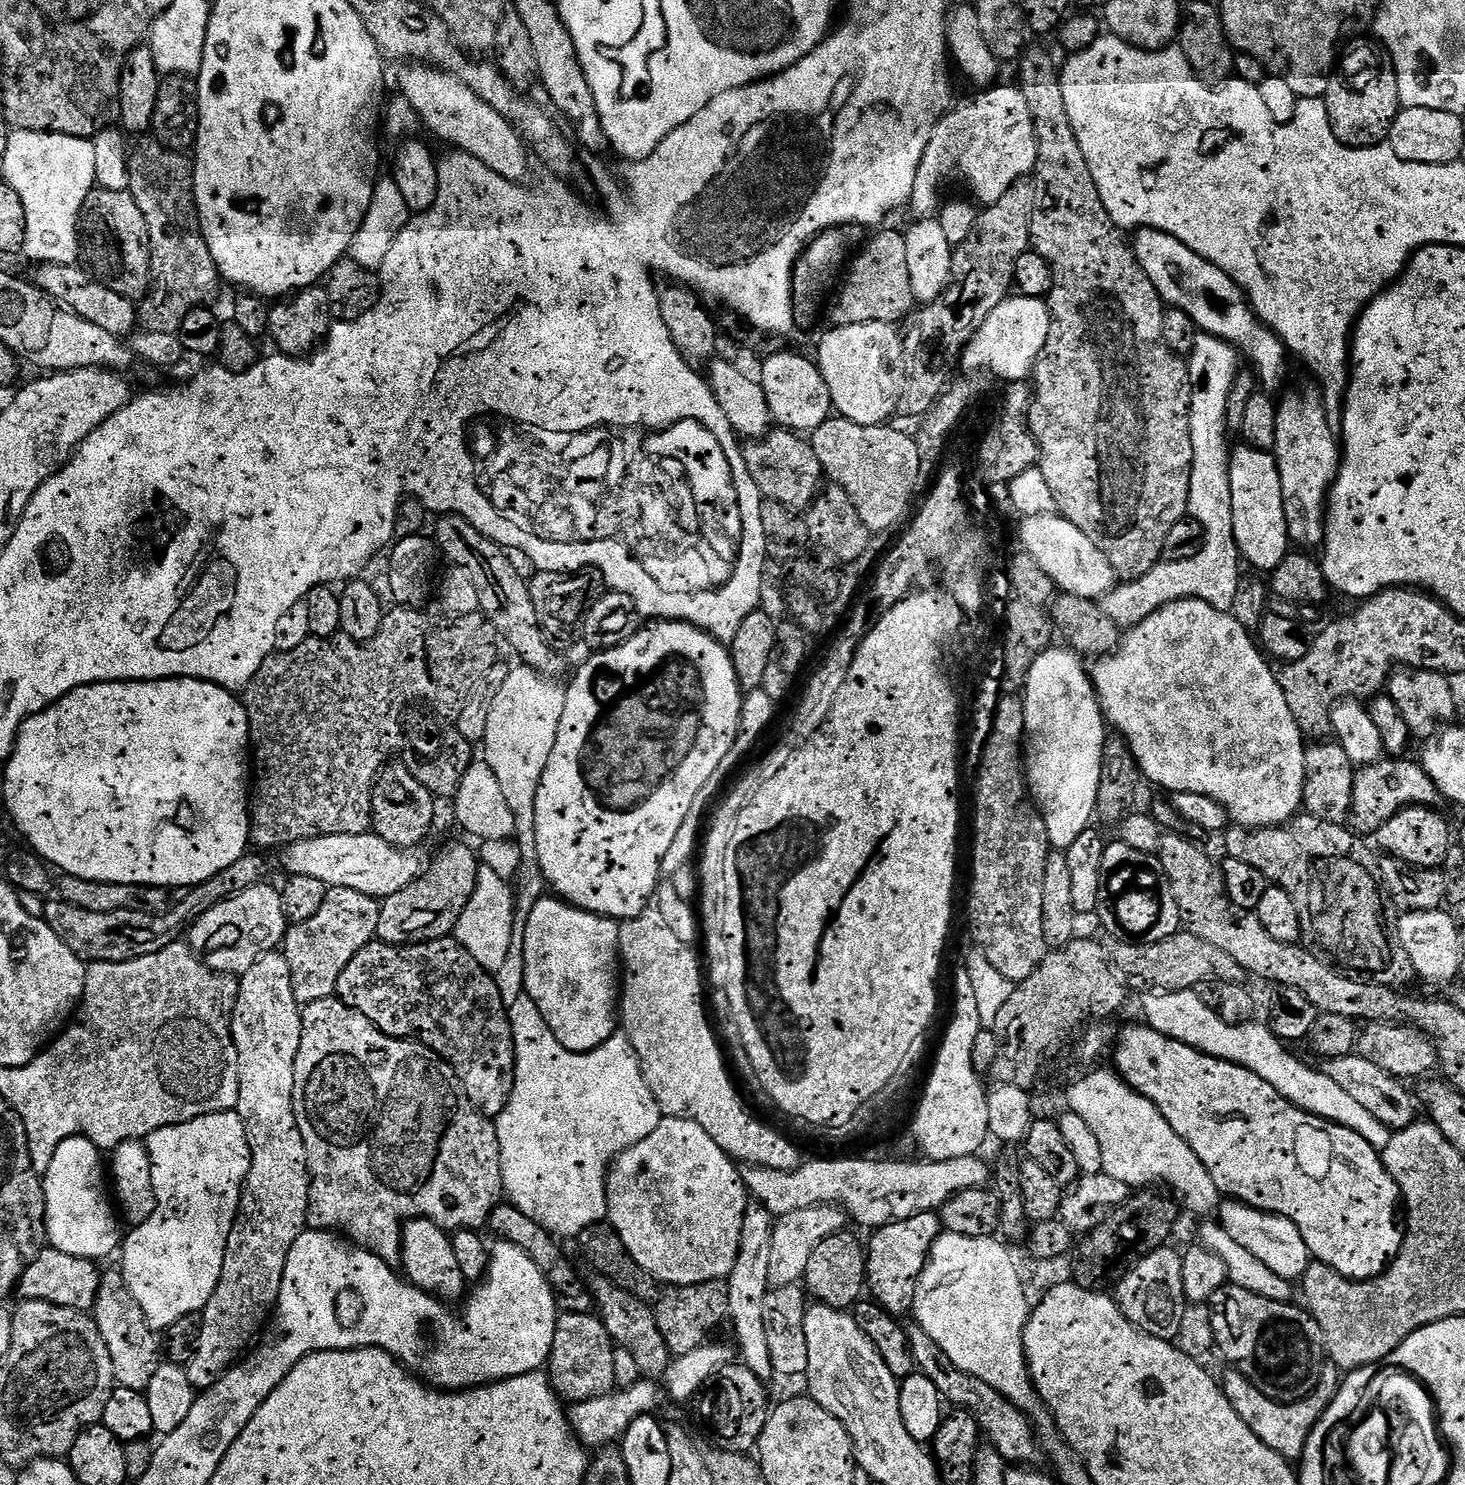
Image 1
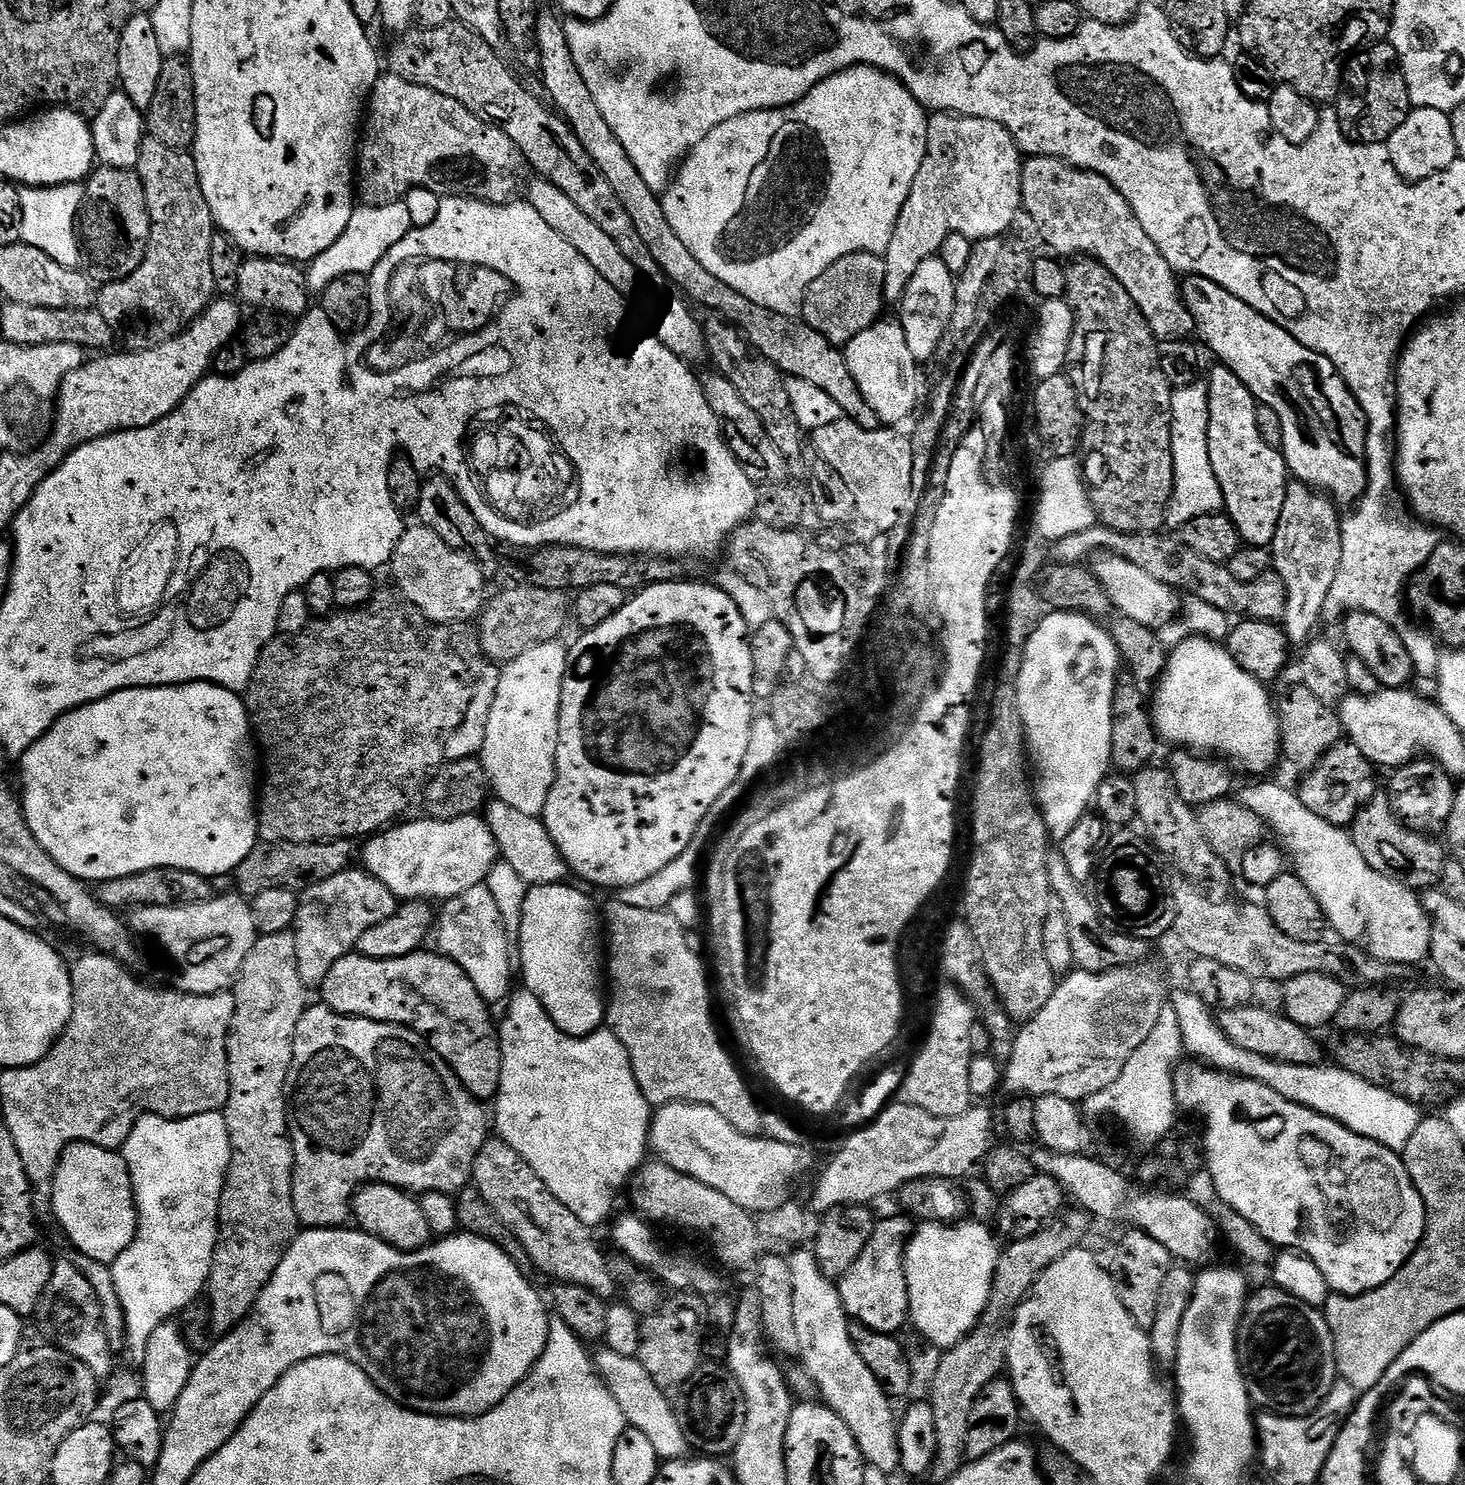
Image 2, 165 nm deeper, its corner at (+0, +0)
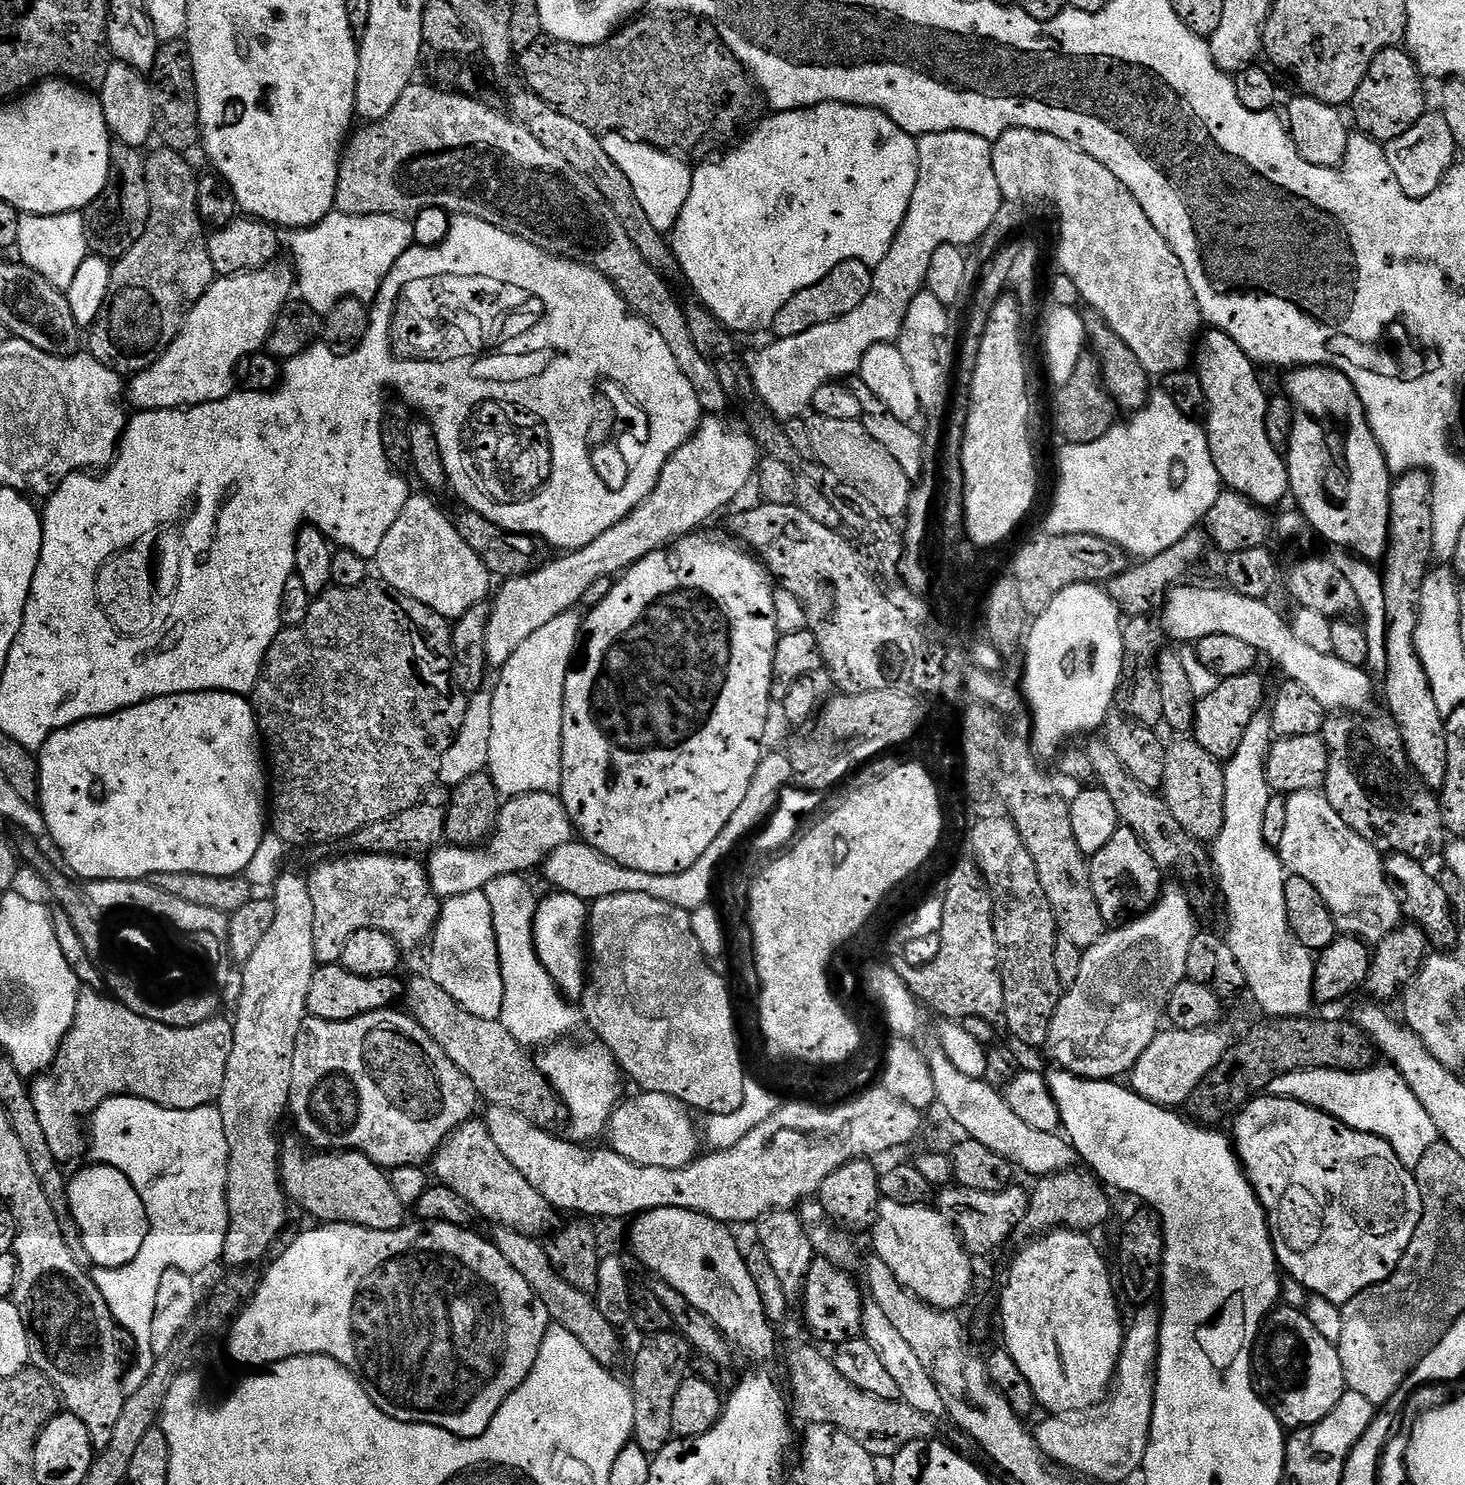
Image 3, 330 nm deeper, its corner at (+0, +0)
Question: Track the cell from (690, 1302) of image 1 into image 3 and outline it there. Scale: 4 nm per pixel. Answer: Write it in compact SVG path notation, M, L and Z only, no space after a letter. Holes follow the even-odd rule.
M658 1332L647 1337L648 1340L636 1352L636 1365L632 1368L630 1387L634 1398L634 1442L649 1454L655 1454L668 1445L673 1439L672 1419L674 1418L674 1394L678 1394L678 1386L690 1375L688 1359L694 1356L693 1349L679 1332Z

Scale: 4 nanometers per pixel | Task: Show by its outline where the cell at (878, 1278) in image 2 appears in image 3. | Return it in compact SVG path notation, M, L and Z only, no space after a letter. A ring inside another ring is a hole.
M823 1258L813 1259L804 1283L802 1301L804 1300L804 1320L808 1328L820 1340L829 1346L835 1346L855 1340L864 1330L864 1305L866 1296L856 1289L856 1280L851 1271L838 1267Z

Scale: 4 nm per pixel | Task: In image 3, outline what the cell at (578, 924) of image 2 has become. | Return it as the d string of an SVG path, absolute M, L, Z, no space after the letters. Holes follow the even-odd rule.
M553 891L551 895L545 900L543 897L536 906L532 927L536 953L560 991L576 1002L583 997L586 983L586 933L590 908L582 898L574 898L574 894Z

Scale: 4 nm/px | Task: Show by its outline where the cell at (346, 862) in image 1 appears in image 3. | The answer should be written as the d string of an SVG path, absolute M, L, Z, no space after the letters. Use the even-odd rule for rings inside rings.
M531 792L514 796L503 801L496 831L486 846L435 848L426 860L428 879L432 882L433 892L440 898L479 892L499 876L528 874L531 868L539 869L550 853L558 850L558 846L566 846L572 839L572 820L557 793Z

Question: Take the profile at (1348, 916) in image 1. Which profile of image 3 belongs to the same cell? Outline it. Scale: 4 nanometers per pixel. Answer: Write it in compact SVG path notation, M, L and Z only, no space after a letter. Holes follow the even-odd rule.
M1176 738L1173 744L1167 745L1164 757L1166 770L1162 795L1166 806L1170 806L1170 814L1178 818L1178 826L1182 826L1193 840L1215 841L1224 821L1224 769L1221 761L1202 750L1195 738Z

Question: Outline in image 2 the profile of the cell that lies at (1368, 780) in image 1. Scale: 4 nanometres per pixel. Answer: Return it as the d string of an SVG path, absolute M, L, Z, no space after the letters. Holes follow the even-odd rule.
M1341 742L1324 755L1318 766L1303 777L1298 787L1298 795L1302 806L1310 810L1310 814L1318 814L1318 818L1326 818L1326 822L1341 826L1351 825L1364 805L1377 795L1377 769L1351 742Z

